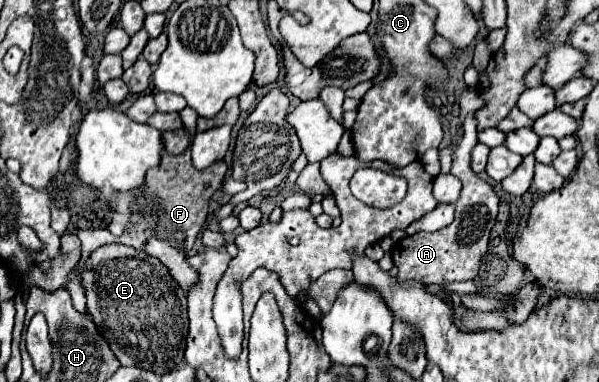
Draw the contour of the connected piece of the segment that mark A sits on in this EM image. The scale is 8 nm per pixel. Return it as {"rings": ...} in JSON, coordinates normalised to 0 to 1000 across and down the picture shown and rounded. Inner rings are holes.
{"rings":[[[791,296],[778,301],[771,332],[775,332],[775,359],[755,406],[755,458],[761,458],[771,474],[768,516],[758,531],[761,537],[758,579],[748,594],[725,610],[705,605],[694,615],[678,615],[658,641],[654,673],[658,673],[658,694],[664,699],[668,736],[691,730],[705,746],[715,746],[715,741],[738,746],[738,741],[755,741],[755,736],[791,730],[801,709],[805,673],[815,652],[815,615],[831,563],[831,516],[825,495],[785,442],[785,395],[798,374],[795,369],[798,338],[795,338]]]}

